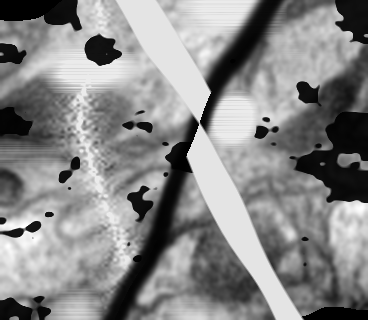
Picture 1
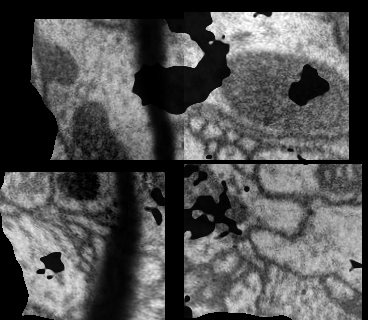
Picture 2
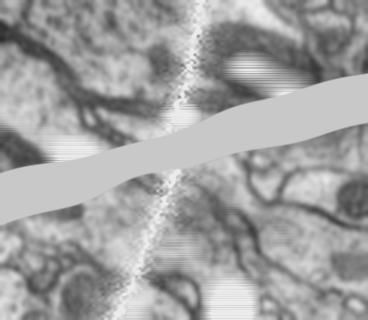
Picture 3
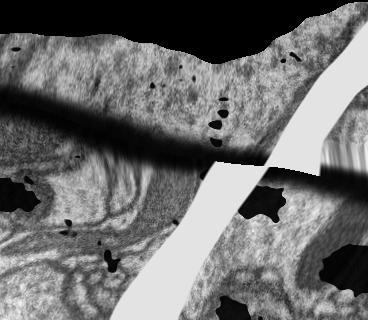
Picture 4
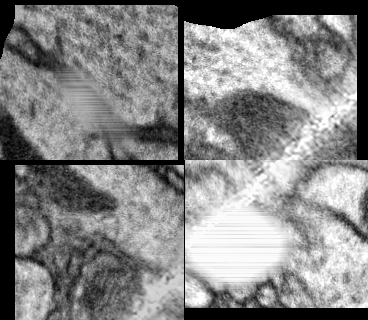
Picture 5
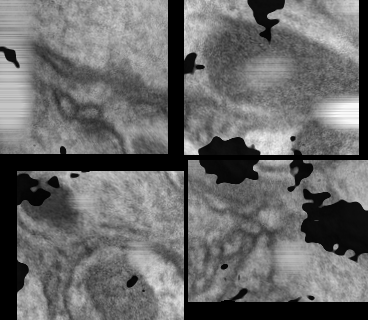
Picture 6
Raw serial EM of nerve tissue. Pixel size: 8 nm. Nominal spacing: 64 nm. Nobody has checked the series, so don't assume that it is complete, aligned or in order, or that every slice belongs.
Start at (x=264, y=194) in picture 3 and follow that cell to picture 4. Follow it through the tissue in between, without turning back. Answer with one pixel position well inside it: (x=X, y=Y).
(x=120, y=196)

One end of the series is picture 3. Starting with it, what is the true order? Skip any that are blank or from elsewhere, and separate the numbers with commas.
3, 5, 1, 2, 6, 4

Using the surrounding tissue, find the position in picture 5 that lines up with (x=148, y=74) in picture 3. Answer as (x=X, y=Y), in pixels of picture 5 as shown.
(x=171, y=101)

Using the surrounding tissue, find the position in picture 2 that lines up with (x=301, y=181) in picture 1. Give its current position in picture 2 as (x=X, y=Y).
(x=82, y=202)

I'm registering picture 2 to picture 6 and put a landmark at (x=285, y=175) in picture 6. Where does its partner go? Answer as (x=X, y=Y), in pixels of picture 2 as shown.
(x=284, y=206)

